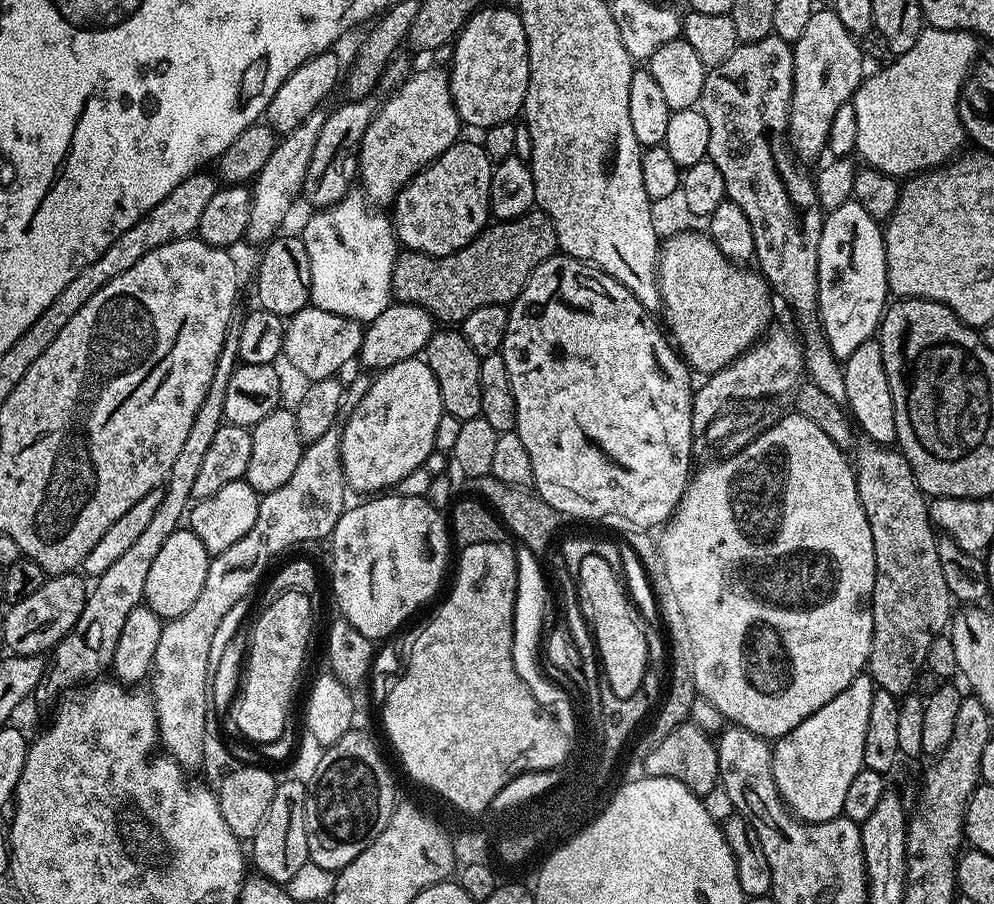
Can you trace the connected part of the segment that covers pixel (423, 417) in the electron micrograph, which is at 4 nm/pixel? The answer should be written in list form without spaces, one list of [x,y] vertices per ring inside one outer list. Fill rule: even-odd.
[[[423,359],[403,360],[383,369],[380,376],[368,388],[368,393],[360,400],[360,405],[347,416],[340,432],[340,469],[344,472],[344,482],[349,489],[364,494],[380,494],[397,487],[400,480],[411,471],[425,467],[428,455],[433,455],[436,443],[434,430],[438,430],[440,417],[445,415],[444,403],[438,390],[438,382]]]

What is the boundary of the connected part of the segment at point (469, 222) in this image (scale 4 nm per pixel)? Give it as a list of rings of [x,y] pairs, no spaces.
[[[457,142],[409,183],[408,188],[397,197],[394,235],[405,249],[425,252],[431,256],[445,256],[462,250],[475,236],[484,231],[490,220],[489,200],[494,162],[484,153],[483,143]]]

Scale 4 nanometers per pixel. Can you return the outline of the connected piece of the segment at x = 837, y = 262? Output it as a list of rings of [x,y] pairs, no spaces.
[[[849,198],[845,204],[824,217],[822,234],[818,242],[818,286],[822,327],[828,333],[837,359],[847,359],[850,354],[854,354],[854,350],[858,350],[862,342],[871,339],[879,329],[890,300],[884,233],[878,221],[855,198]]]

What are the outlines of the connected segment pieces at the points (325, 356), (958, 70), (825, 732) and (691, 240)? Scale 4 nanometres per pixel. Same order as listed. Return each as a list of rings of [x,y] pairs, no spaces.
[[[309,306],[287,317],[283,353],[291,365],[309,380],[331,380],[343,364],[348,364],[351,360],[353,363],[363,340],[364,328],[357,321]]]
[[[925,27],[918,38],[918,42],[914,42],[914,46],[910,46],[910,50],[906,50],[900,56],[895,57],[895,59],[891,61],[893,64],[890,65],[889,68],[884,69],[878,73],[877,76],[870,77],[871,75],[869,75],[867,79],[861,83],[860,87],[856,89],[855,96],[851,99],[852,104],[857,110],[858,122],[855,149],[859,153],[862,152],[864,154],[865,158],[868,159],[865,161],[867,161],[869,165],[876,167],[880,172],[884,172],[888,176],[904,178],[913,170],[931,170],[941,165],[944,161],[947,161],[949,157],[953,155],[951,152],[966,138],[964,125],[960,122],[960,112],[956,109],[956,104],[960,101],[960,87],[973,63],[972,58],[976,54],[976,43],[978,43],[977,37],[971,32],[947,32],[941,28]]]
[[[861,674],[842,694],[838,694],[826,706],[806,717],[794,730],[775,741],[772,748],[772,781],[780,791],[780,799],[790,809],[793,817],[810,824],[821,824],[841,815],[846,802],[846,790],[854,774],[864,767],[864,743],[866,742],[866,722],[870,722],[870,702],[874,685],[871,676]]]
[[[700,230],[675,232],[659,245],[656,285],[660,290],[660,308],[664,312],[663,323],[667,335],[693,373],[711,374],[733,364],[761,339],[760,331],[767,326],[772,316],[774,296],[763,275],[756,270],[747,272],[744,266],[725,256],[711,236]]]

